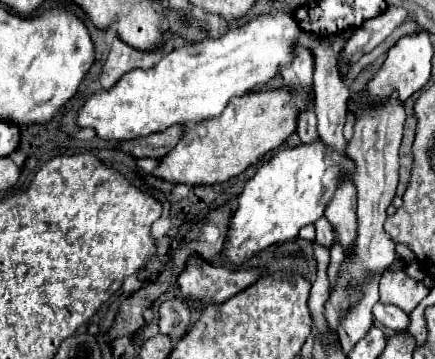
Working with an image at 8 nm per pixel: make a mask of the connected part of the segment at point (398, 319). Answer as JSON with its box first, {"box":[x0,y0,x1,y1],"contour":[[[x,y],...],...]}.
{"box":[372,301,410,331],"contour":[[[378,301],[372,313],[374,313],[374,319],[380,321],[384,327],[390,327],[394,331],[406,331],[408,329],[410,317],[396,305],[384,305]]]}

